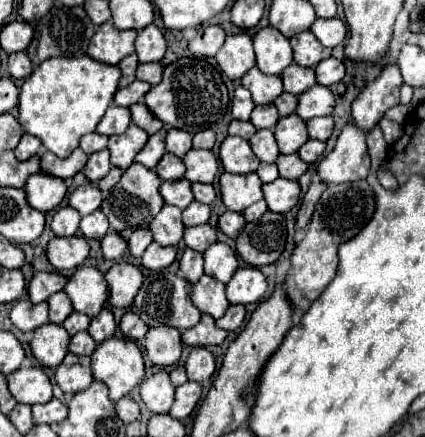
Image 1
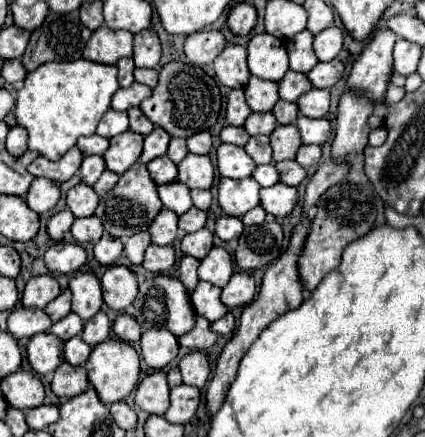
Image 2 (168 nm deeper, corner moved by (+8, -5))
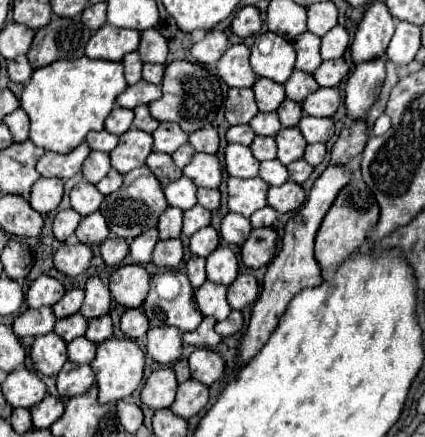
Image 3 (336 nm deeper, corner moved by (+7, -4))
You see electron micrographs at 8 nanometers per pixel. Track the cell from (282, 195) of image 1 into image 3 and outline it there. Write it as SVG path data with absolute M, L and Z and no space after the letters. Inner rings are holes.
M287 180L279 188L269 188L269 192L267 192L267 204L281 214L299 210L303 206L303 202L305 202L303 188L291 180Z

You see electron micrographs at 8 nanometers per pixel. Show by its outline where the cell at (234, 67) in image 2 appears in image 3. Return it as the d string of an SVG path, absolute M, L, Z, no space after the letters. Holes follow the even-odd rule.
M245 44L231 46L221 60L217 62L217 74L231 88L251 88L257 80L257 74L249 66L251 50Z

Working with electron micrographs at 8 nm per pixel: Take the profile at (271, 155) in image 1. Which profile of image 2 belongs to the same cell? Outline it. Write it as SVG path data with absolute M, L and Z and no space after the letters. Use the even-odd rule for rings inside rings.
M258 135L258 137L250 137L246 143L246 153L258 163L272 163L272 147L266 135Z

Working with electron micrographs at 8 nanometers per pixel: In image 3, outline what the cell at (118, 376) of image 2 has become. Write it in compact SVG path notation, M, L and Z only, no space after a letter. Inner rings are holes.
M107 338L97 346L97 356L91 362L91 368L97 378L99 386L99 402L117 402L123 398L129 398L143 380L143 368L145 368L145 354L131 338Z

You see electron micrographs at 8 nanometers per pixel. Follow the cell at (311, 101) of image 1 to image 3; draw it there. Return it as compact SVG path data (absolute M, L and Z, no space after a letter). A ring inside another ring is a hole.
M319 88L303 100L303 112L309 116L333 116L339 106L337 88Z

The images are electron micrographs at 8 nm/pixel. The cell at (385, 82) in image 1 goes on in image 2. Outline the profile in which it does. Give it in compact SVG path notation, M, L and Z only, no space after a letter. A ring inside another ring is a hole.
M378 29L364 51L354 61L352 73L346 79L348 89L364 91L376 103L386 95L390 75L392 75L392 49L396 43L396 33L390 29Z

